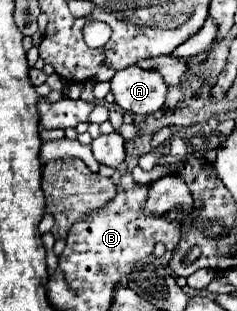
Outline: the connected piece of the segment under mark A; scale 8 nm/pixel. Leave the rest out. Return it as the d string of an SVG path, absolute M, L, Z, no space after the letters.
M135 65L115 73L111 79L111 93L123 111L151 115L163 107L167 85L157 71L143 71Z

